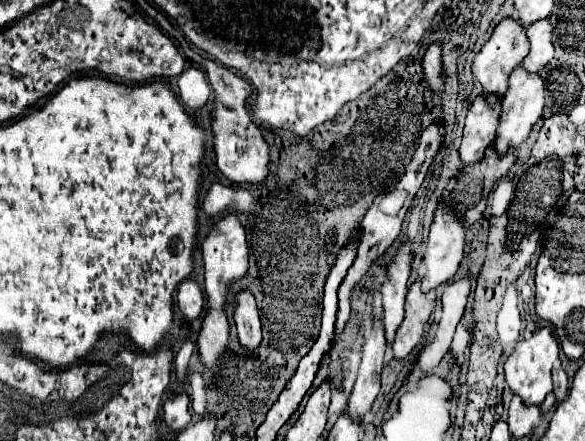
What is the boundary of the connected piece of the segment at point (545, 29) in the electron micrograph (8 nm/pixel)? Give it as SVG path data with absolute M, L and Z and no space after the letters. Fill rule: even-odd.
M550 17L546 19L538 19L536 23L532 23L526 29L526 35L530 39L530 53L528 57L522 61L524 69L530 73L536 73L540 67L544 67L552 57L554 57L554 41L552 41L552 21Z

